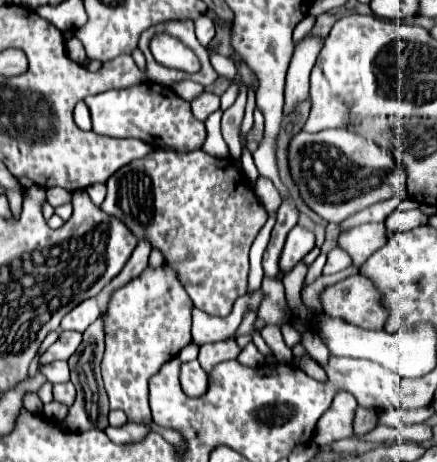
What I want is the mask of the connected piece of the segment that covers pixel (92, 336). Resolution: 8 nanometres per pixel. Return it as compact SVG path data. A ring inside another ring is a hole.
M103 314L97 318L85 332L83 332L83 342L79 344L79 350L69 358L69 368L71 368L71 382L77 388L77 400L67 412L67 426L69 430L105 430L109 426L107 414L109 414L109 402L107 402L107 392L101 382L101 358L103 358L103 348L105 348L105 330L103 330Z

